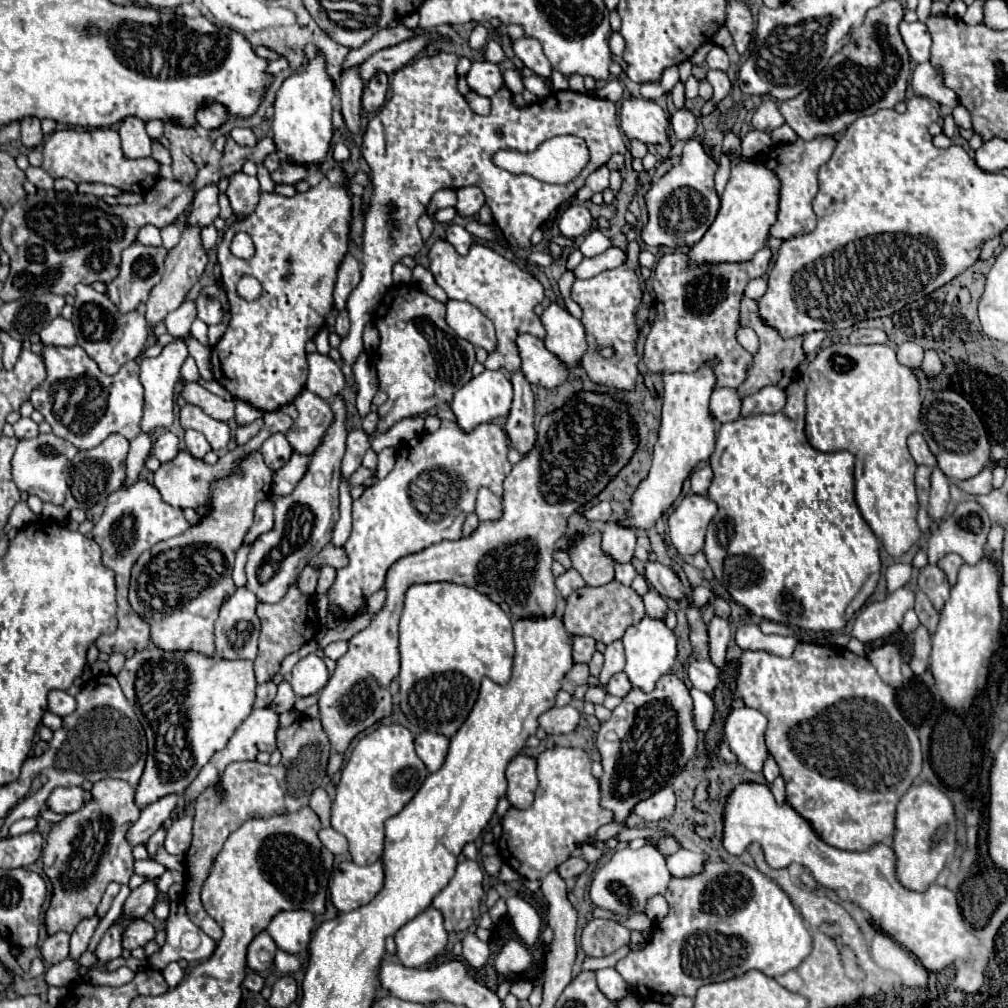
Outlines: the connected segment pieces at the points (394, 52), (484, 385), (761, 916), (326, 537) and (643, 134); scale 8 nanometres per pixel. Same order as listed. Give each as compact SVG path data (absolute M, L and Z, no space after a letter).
M416 35L408 41L402 41L394 47L386 47L378 53L374 53L372 57L368 57L364 63L360 63L360 77L364 81L364 85L368 85L368 81L376 75L376 73L394 73L398 71L400 67L404 67L410 59L414 59L420 49L424 47L424 43L428 41L430 37L422 37L422 35Z
M482 371L454 393L450 403L458 427L470 431L480 423L506 417L512 405L512 383L502 371Z
M706 861L698 875L672 877L666 901L670 911L664 921L654 925L650 943L642 951L630 951L628 957L616 963L616 971L626 979L630 989L642 997L642 1001L650 1001L650 997L654 997L654 1001L668 1003L674 995L694 997L700 985L726 981L750 969L758 969L768 977L780 977L786 971L796 969L812 951L812 935L800 911L794 909L792 901L776 881L746 863Z
M342 395L330 401L334 419L328 437L316 449L312 463L298 483L298 487L286 497L274 499L274 527L262 533L246 561L246 589L250 589L262 603L278 603L290 585L296 585L308 559L316 555L332 539L332 529L338 521L338 485L340 485L340 463L346 449L346 403Z
M628 97L622 101L620 127L628 139L640 139L646 145L668 141L668 117L654 101L644 97Z

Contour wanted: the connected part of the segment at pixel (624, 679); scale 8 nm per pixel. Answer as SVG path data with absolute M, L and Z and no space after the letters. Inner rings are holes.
M624 671L616 673L616 675L610 679L610 683L606 685L606 691L608 691L610 695L618 695L618 697L626 697L630 689L632 689L632 683L628 681L628 675L626 675Z

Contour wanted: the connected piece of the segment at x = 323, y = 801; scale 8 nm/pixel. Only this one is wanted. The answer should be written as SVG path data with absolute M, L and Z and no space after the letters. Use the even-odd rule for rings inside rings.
M318 787L318 789L312 793L312 797L310 797L310 807L312 807L312 811L320 817L322 825L324 825L324 827L330 827L330 807L332 807L332 801L330 801L328 793L326 793L322 787Z

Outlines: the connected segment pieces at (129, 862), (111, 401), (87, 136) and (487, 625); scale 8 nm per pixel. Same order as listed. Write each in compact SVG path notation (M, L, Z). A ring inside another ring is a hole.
M102 779L94 783L92 801L80 811L66 815L48 835L42 861L52 881L52 899L46 911L46 933L72 933L80 919L96 913L98 901L108 883L128 883L134 873L132 845L126 841L128 827L140 809L134 805L134 787L122 779ZM96 901L96 903L92 903Z
M80 345L74 347L44 347L44 363L48 377L32 391L30 403L50 423L52 433L74 443L78 449L96 447L108 435L120 433L132 441L140 433L142 417L142 385L138 381L140 367L136 361L128 361L116 375L100 371Z
M110 127L102 129L62 129L54 131L46 137L44 143L44 161L42 169L46 169L54 179L68 177L74 183L104 183L114 185L120 191L146 193L160 177L160 163L152 157L146 159L128 159L120 149L120 135Z
M446 581L416 583L408 587L404 611L400 617L400 709L412 725L420 725L426 731L452 737L466 721L476 701L482 677L490 677L500 685L510 681L512 657L512 619L484 593L468 585Z

